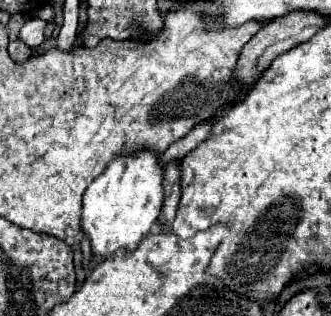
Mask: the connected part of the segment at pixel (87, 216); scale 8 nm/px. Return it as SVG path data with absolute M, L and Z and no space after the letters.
M140 149L110 161L104 173L88 185L82 205L82 231L88 233L94 255L106 259L118 249L138 247L140 239L150 233L160 215L164 201L162 179L164 167L160 165L160 153Z

